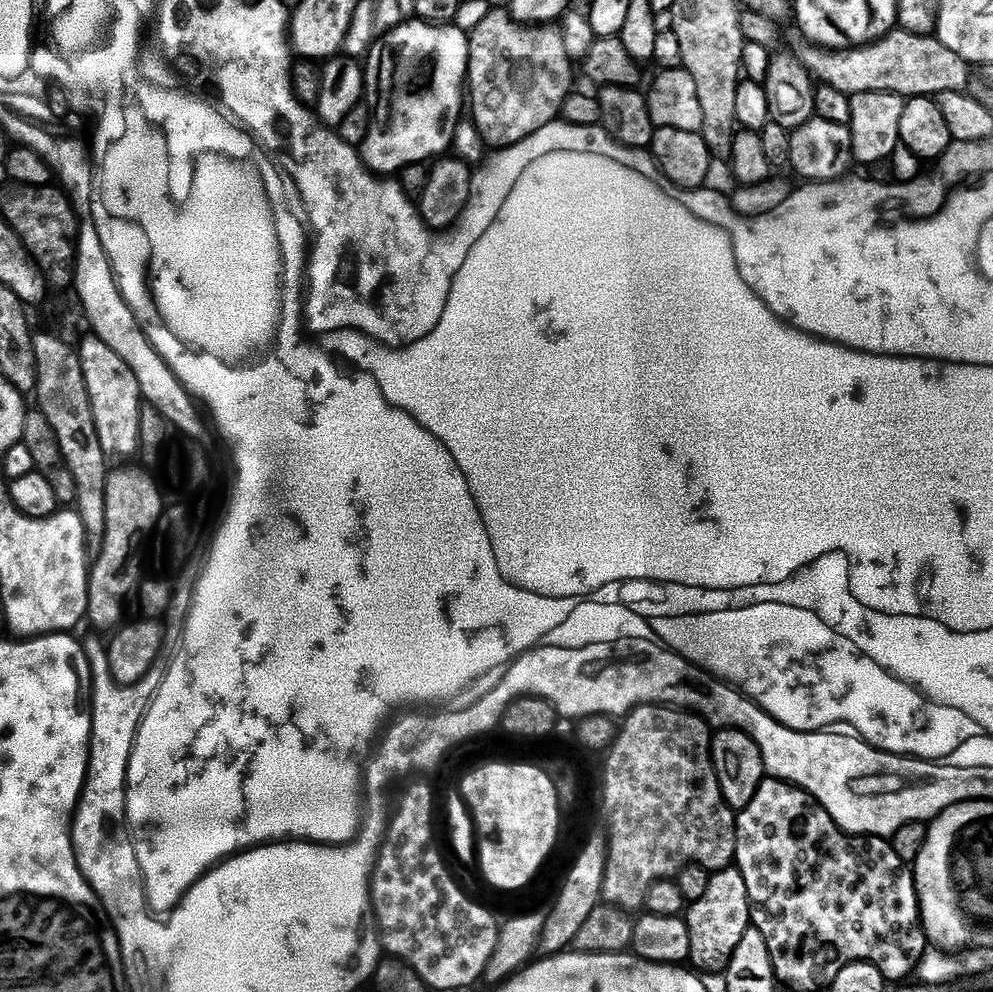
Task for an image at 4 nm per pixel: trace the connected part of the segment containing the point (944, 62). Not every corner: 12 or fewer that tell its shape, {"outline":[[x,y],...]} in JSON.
{"outline":[[893,30],[851,50],[805,47],[849,98],[964,92],[973,65],[939,38]]}

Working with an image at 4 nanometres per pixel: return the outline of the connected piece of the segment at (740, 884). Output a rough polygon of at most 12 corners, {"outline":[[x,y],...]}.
{"outline":[[715,873],[686,912],[691,967],[723,973],[753,920],[746,878]]}

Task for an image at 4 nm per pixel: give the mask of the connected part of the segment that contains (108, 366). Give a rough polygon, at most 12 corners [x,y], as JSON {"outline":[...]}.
{"outline":[[98,336],[78,344],[105,454],[136,456],[138,379]]}

